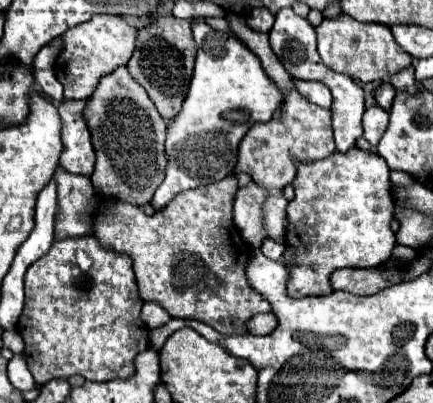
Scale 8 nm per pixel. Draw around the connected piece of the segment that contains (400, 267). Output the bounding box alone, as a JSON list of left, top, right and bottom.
[332,258,410,296]

